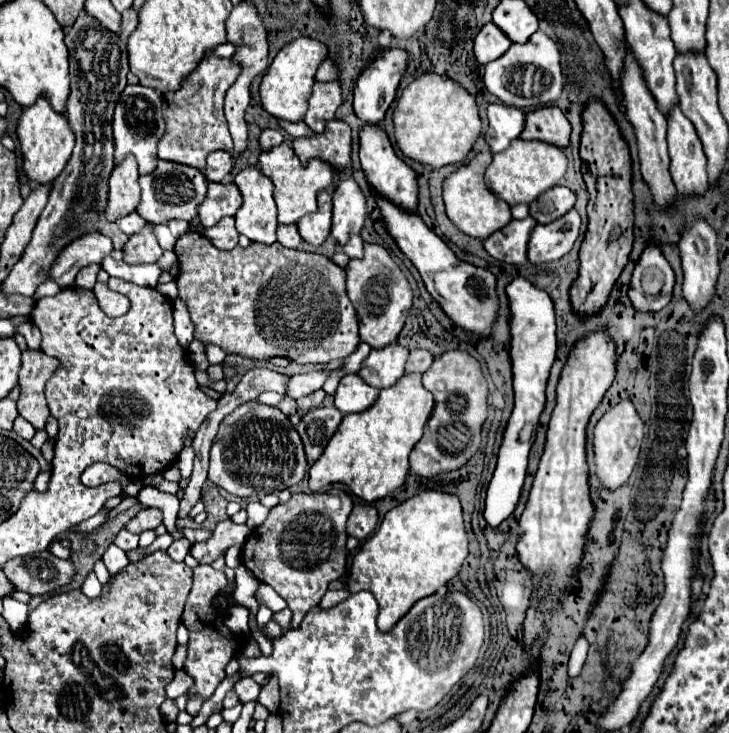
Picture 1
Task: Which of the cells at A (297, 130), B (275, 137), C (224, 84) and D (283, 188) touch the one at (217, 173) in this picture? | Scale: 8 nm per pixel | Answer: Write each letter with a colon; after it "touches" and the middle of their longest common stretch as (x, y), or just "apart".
A: apart
B: apart
C: touches (212, 152)
D: apart

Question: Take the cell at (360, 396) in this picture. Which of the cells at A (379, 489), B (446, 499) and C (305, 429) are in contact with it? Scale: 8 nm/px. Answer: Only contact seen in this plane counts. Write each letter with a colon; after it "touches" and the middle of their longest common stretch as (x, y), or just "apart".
A: touches (368, 408)
B: apart
C: touches (339, 410)

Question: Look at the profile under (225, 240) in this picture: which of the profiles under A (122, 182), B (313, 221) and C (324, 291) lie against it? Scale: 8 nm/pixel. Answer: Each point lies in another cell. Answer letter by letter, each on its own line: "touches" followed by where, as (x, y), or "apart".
A: apart
B: apart
C: touches (215, 246)

